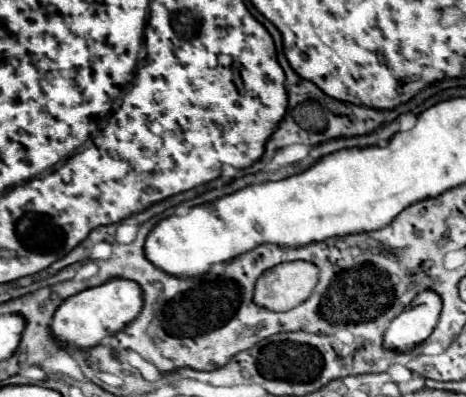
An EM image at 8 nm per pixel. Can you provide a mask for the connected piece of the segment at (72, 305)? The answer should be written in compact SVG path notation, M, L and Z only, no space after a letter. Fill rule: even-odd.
M111 278L101 286L87 288L83 292L69 296L57 308L51 322L51 332L63 346L91 348L95 344L101 344L103 338L123 330L125 324L131 322L141 312L141 308L143 308L143 292L139 284L125 278Z

